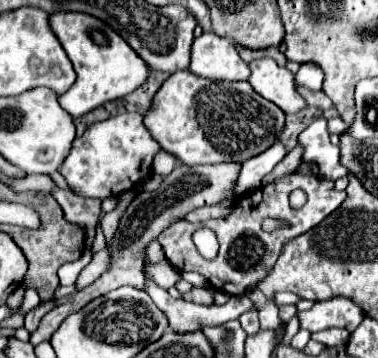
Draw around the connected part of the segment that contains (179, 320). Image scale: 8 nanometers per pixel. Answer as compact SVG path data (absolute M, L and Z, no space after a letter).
M149 276L145 278L145 290L153 302L163 308L163 312L167 312L169 326L175 332L197 332L203 324L223 324L227 320L239 318L243 312L257 310L257 306L247 296L229 298L229 302L223 306L199 306L185 300L173 300L169 292L157 286L157 282Z

